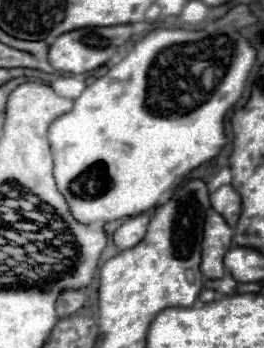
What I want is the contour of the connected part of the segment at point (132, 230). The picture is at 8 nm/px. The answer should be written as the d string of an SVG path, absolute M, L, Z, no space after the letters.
M139 214L139 216L133 216L129 218L115 234L113 234L113 242L119 250L127 250L127 248L133 248L137 246L143 236L147 234L147 224L151 220L151 214Z

